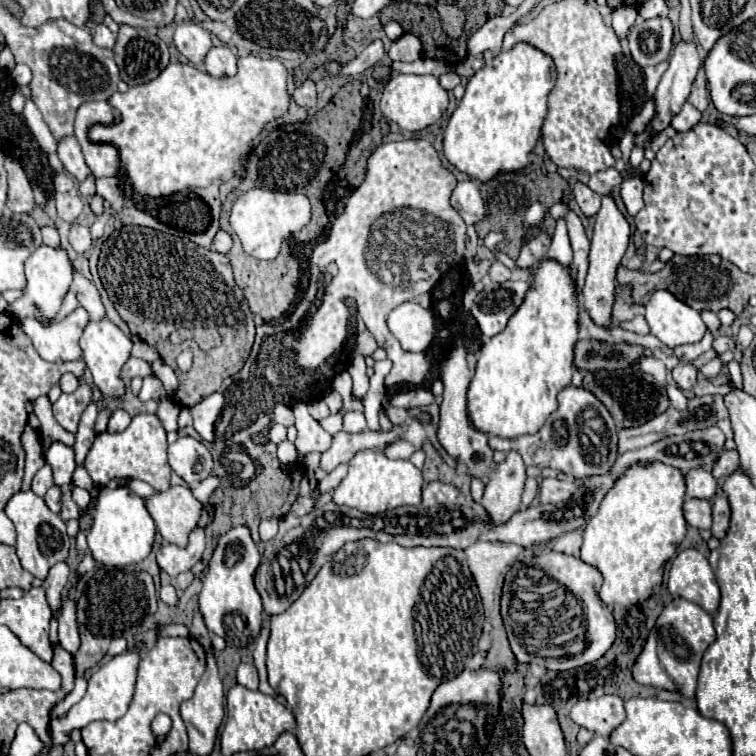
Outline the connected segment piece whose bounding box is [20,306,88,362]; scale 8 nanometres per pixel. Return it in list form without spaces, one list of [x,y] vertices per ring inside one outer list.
[[[82,306],[70,312],[62,322],[52,322],[48,326],[36,318],[20,320],[20,326],[32,340],[36,352],[48,362],[68,362],[82,358],[78,340],[86,324],[88,312]]]

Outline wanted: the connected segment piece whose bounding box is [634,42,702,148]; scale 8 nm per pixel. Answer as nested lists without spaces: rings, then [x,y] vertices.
[[[680,42],[680,44],[674,46],[674,50],[672,50],[672,54],[670,54],[670,60],[668,60],[670,66],[668,66],[668,70],[664,72],[664,76],[662,76],[662,80],[660,80],[656,92],[654,92],[654,106],[656,106],[654,118],[648,122],[648,126],[646,126],[640,134],[634,136],[634,146],[648,148],[650,142],[652,142],[652,138],[656,136],[654,130],[666,130],[666,128],[670,126],[670,120],[682,110],[684,102],[688,100],[688,94],[690,94],[692,82],[694,82],[694,78],[696,78],[696,72],[698,72],[698,68],[700,68],[700,62],[702,62],[702,60],[700,60],[700,56],[698,56],[696,42],[692,42],[692,44]]]

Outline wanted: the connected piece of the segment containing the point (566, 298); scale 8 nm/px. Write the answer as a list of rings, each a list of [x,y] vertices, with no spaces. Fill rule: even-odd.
[[[544,260],[536,266],[536,272],[534,272],[534,286],[532,290],[526,294],[526,300],[524,304],[518,308],[518,312],[510,318],[508,326],[504,332],[496,334],[488,344],[482,346],[480,350],[480,356],[478,356],[478,364],[476,364],[476,374],[468,386],[468,416],[472,418],[472,426],[476,426],[476,430],[484,432],[484,434],[494,434],[494,436],[500,436],[500,438],[518,438],[518,436],[524,436],[524,434],[536,434],[536,430],[540,430],[540,426],[544,424],[544,420],[556,410],[558,402],[556,402],[556,396],[562,388],[566,388],[572,380],[572,358],[574,358],[574,344],[578,340],[578,298],[576,298],[576,286],[574,286],[574,280],[570,276],[570,272],[560,266],[558,262],[552,262],[552,260]]]

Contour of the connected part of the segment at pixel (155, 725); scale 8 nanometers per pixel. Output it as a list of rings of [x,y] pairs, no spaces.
[[[162,712],[156,714],[156,718],[152,720],[152,732],[154,732],[158,744],[164,742],[166,734],[170,732],[170,728],[172,728],[172,720],[170,720],[170,716],[166,716],[166,714],[162,714]]]

